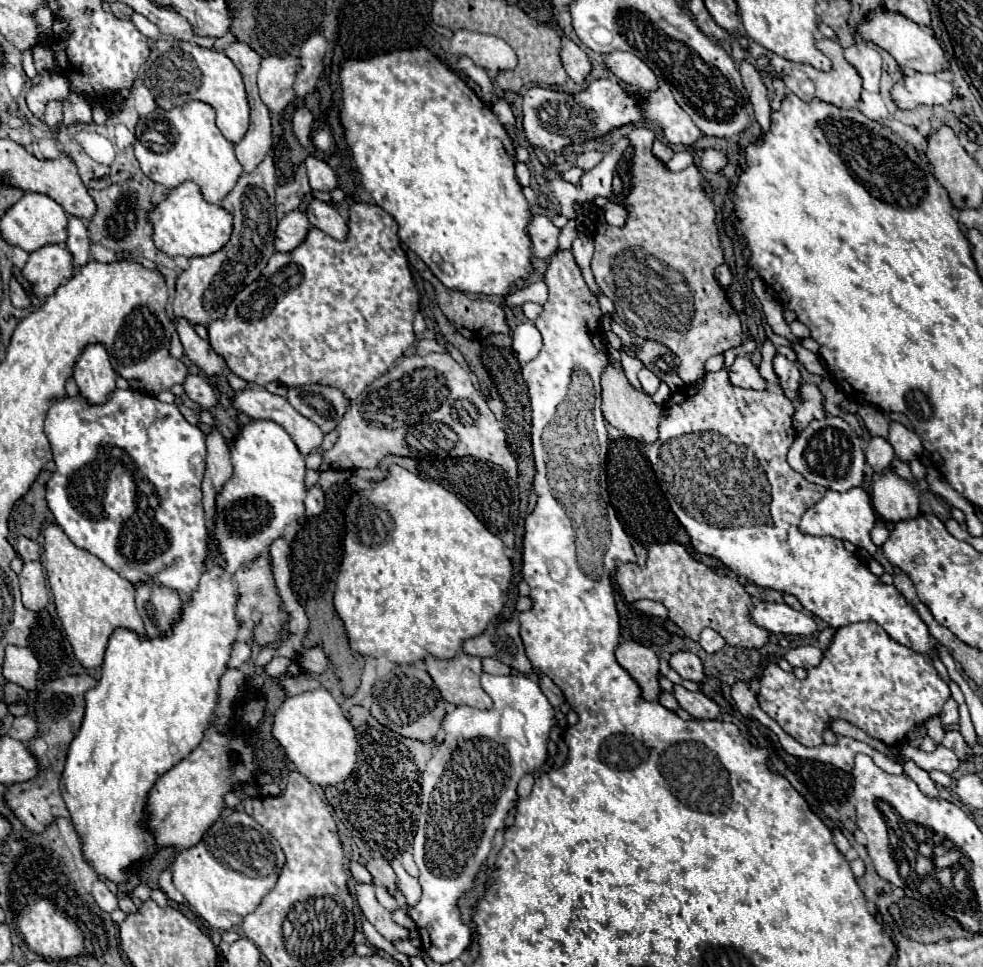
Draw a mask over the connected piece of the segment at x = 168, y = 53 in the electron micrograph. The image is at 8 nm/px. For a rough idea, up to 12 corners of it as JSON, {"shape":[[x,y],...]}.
{"shape":[[159,39],[143,71],[161,109],[215,107],[231,143],[249,129],[247,93],[225,53]]}

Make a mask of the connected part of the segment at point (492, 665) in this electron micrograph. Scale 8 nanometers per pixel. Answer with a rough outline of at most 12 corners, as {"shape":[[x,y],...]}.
{"shape":[[483,659],[483,671],[509,675],[511,667],[495,659]]}

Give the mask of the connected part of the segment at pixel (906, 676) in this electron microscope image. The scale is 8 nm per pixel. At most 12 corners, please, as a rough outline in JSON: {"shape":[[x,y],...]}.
{"shape":[[877,623],[837,629],[759,705],[807,747],[833,719],[903,743],[951,697],[931,661]]}

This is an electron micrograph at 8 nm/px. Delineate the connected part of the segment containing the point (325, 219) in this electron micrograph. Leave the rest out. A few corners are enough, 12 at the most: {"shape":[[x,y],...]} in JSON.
{"shape":[[311,201],[311,225],[333,239],[347,237],[347,221],[325,201]]}

